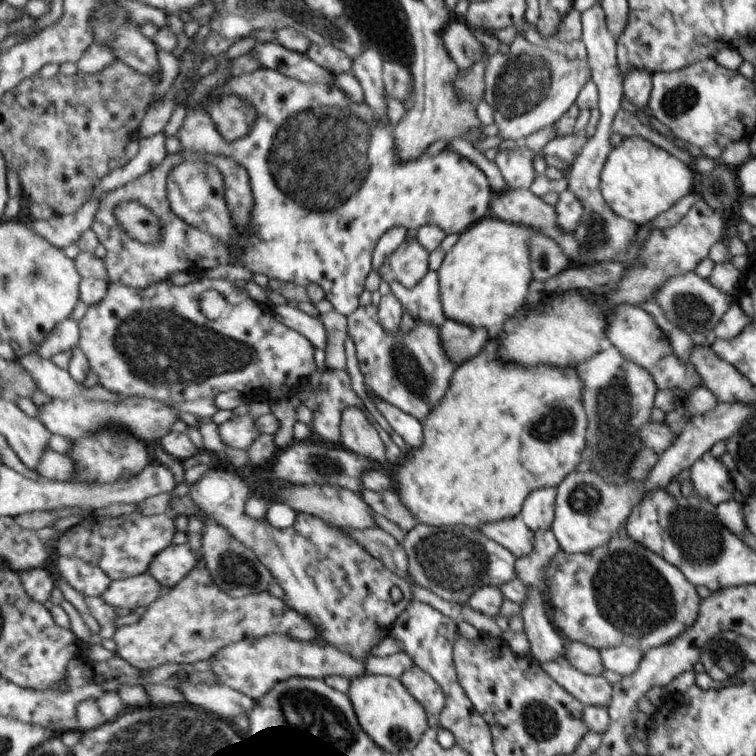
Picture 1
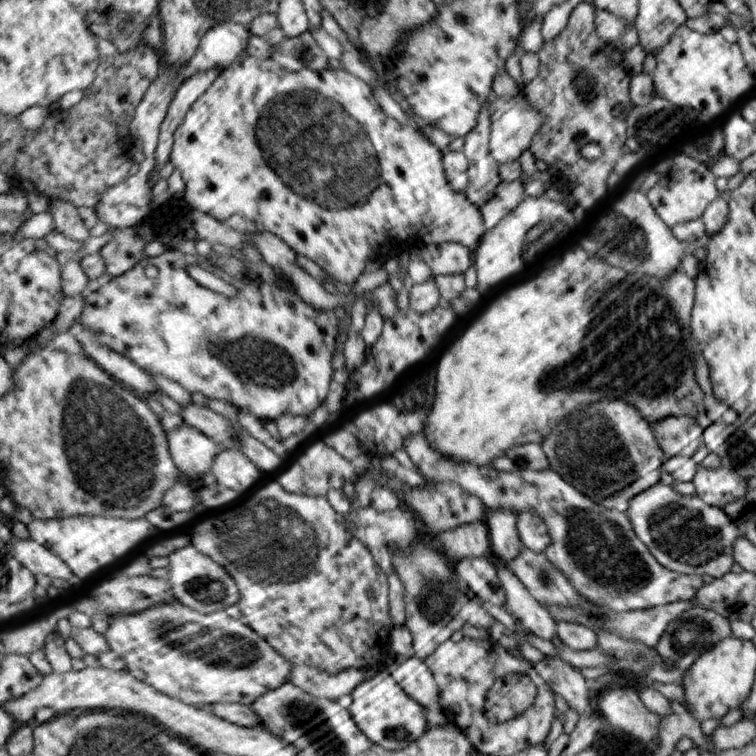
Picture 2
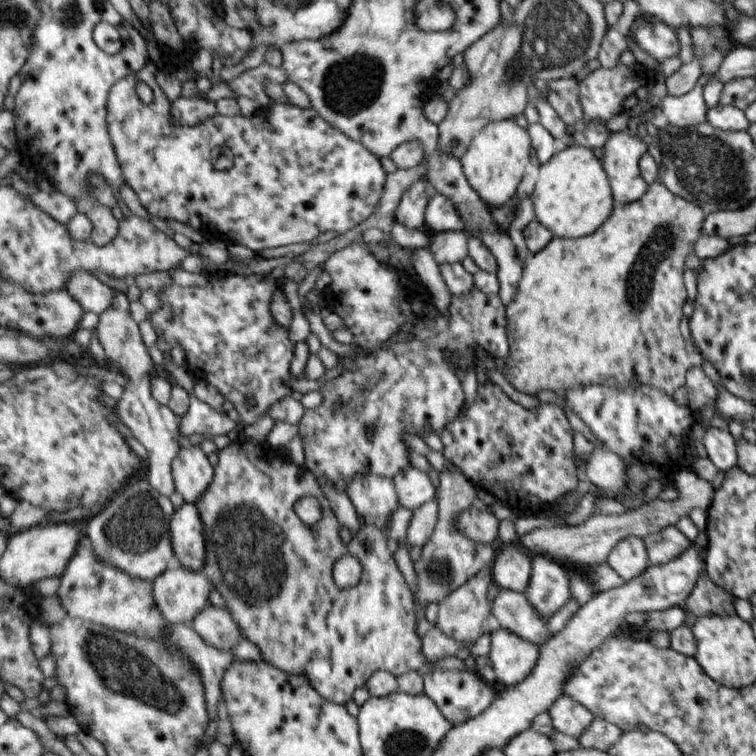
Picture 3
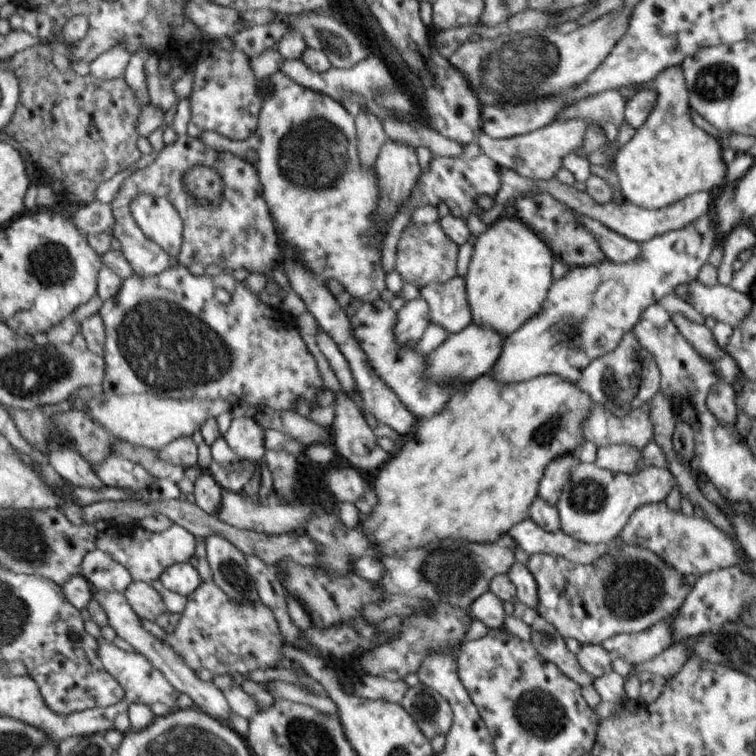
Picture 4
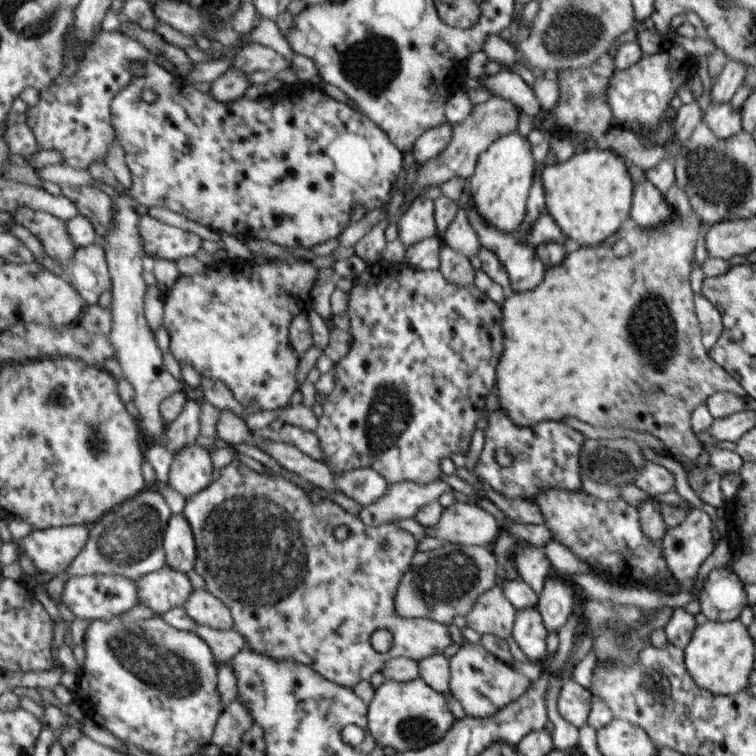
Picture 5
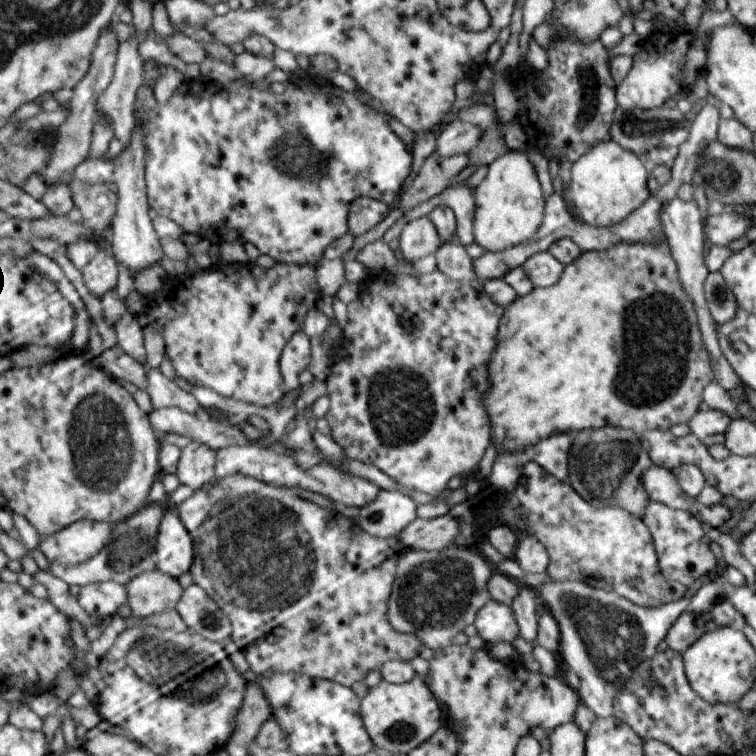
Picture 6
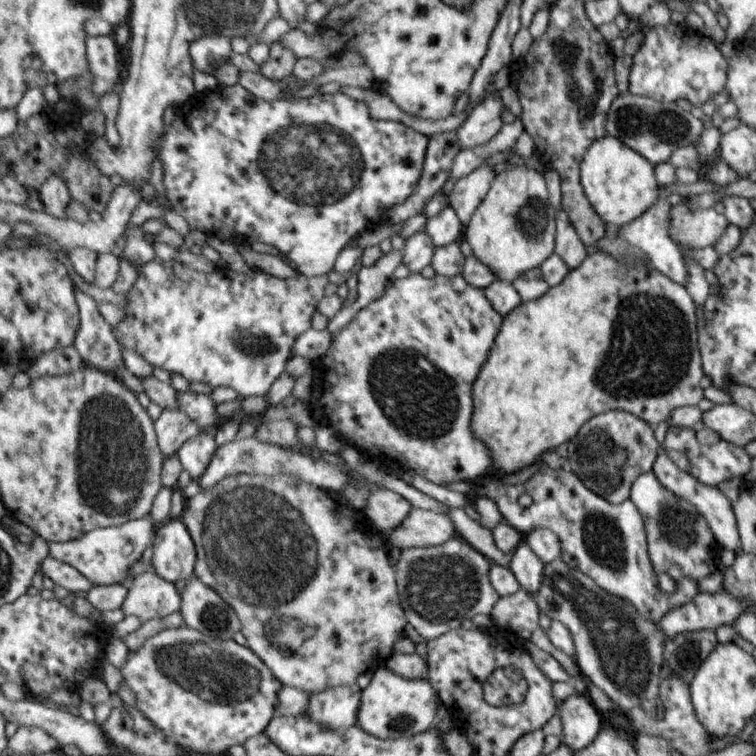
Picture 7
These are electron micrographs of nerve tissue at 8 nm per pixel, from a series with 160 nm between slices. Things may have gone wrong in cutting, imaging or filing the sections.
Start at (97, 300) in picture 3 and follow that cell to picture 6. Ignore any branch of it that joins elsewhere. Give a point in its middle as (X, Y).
(102, 274)

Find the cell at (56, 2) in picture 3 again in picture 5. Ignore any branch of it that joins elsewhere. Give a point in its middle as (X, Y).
(73, 118)

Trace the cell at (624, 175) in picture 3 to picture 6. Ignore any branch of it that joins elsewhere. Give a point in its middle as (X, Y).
(682, 222)

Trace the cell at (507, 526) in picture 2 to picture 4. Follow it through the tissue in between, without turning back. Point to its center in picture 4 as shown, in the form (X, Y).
(558, 474)

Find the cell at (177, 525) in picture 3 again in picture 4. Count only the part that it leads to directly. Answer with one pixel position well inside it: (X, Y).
(183, 580)

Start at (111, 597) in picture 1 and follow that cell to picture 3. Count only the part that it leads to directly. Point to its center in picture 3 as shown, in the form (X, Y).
(183, 595)

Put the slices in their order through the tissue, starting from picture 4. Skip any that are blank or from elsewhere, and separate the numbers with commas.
4, 1, 2, 7, 6, 5, 3

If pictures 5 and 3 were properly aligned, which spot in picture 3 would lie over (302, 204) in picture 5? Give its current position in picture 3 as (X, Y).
(283, 210)

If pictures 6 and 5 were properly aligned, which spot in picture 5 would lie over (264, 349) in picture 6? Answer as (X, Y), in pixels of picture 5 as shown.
(268, 345)

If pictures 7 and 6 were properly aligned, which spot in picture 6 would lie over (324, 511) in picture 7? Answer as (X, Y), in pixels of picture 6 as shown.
(330, 522)

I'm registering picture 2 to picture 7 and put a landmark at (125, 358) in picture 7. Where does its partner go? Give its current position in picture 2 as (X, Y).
(112, 350)

